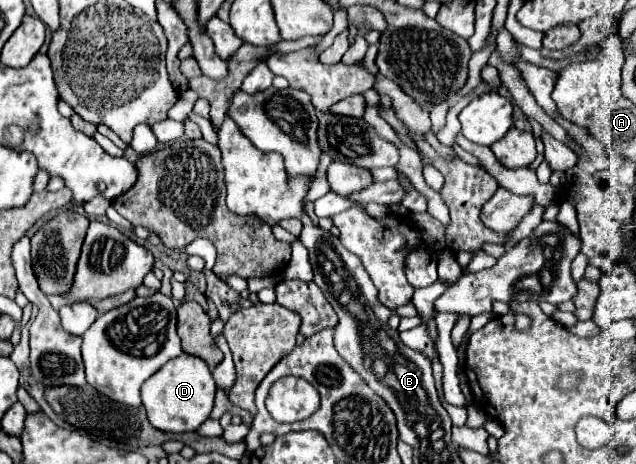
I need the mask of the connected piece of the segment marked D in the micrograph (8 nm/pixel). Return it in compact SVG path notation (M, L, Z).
M188 353L168 361L160 371L156 371L144 385L142 385L142 403L148 413L148 421L168 433L186 433L196 431L208 417L214 407L216 383L208 369L208 365Z

